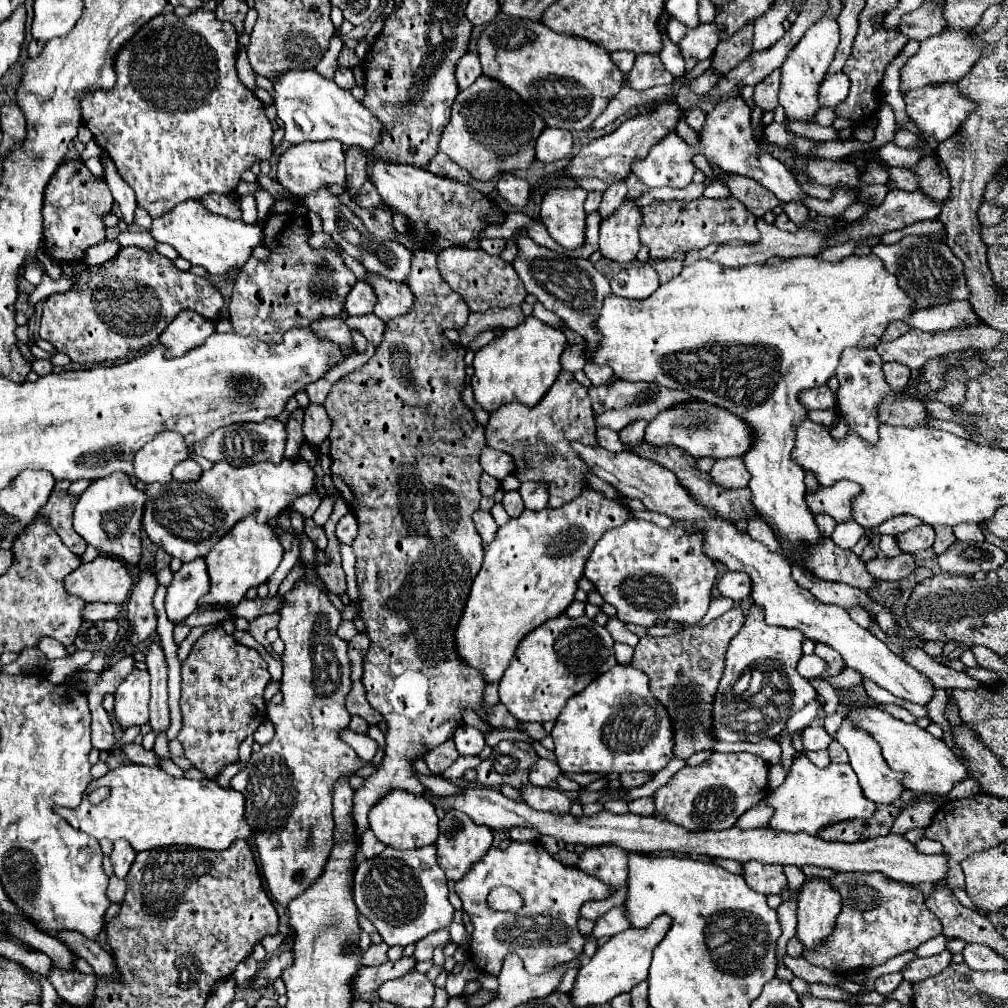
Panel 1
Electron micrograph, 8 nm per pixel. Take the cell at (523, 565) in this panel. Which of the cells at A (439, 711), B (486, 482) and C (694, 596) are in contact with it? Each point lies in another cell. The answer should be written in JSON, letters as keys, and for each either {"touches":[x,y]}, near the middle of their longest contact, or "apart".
{"A":{"touches":[459,621]},"B":"apart","C":{"touches":[600,538]}}

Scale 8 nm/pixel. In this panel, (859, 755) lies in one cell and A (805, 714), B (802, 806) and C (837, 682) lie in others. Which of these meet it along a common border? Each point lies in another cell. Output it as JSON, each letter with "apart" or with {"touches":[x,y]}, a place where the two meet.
{"A":"apart","B":{"touches":[860,785]},"C":"apart"}

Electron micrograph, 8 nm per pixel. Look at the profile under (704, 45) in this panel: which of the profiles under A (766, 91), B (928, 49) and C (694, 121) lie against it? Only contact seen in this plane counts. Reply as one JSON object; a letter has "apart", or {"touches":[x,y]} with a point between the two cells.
{"A":"apart","B":"apart","C":"apart"}

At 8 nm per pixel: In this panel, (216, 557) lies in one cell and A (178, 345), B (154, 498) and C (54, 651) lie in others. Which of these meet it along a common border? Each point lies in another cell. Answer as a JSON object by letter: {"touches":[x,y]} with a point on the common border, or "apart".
{"A":"apart","B":{"touches":[234,526]},"C":"apart"}

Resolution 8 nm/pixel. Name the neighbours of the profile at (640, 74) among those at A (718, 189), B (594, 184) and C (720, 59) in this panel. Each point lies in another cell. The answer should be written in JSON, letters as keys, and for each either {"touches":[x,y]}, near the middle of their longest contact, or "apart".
{"A":"apart","B":"apart","C":"apart"}

